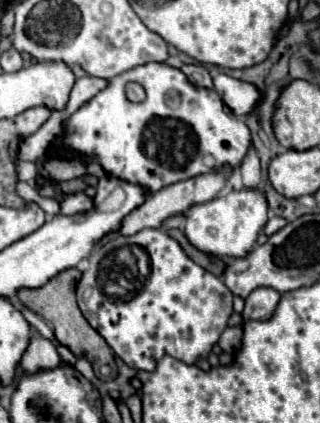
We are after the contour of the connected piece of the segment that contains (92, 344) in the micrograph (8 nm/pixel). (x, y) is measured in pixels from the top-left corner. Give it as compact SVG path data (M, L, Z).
M66 269L66 271L58 273L56 277L52 277L46 285L42 285L38 289L20 289L18 299L30 311L42 315L48 323L52 323L54 333L56 333L56 339L62 345L70 347L78 357L82 357L82 353L84 353L84 357L90 363L96 363L98 367L100 365L112 367L112 377L114 377L116 375L116 363L114 363L112 349L108 349L108 343L104 341L104 337L100 337L100 333L96 333L96 329L92 329L88 325L88 321L84 319L84 315L78 309L78 303L76 303L76 283L78 283L78 279L80 279L80 271L78 269Z

